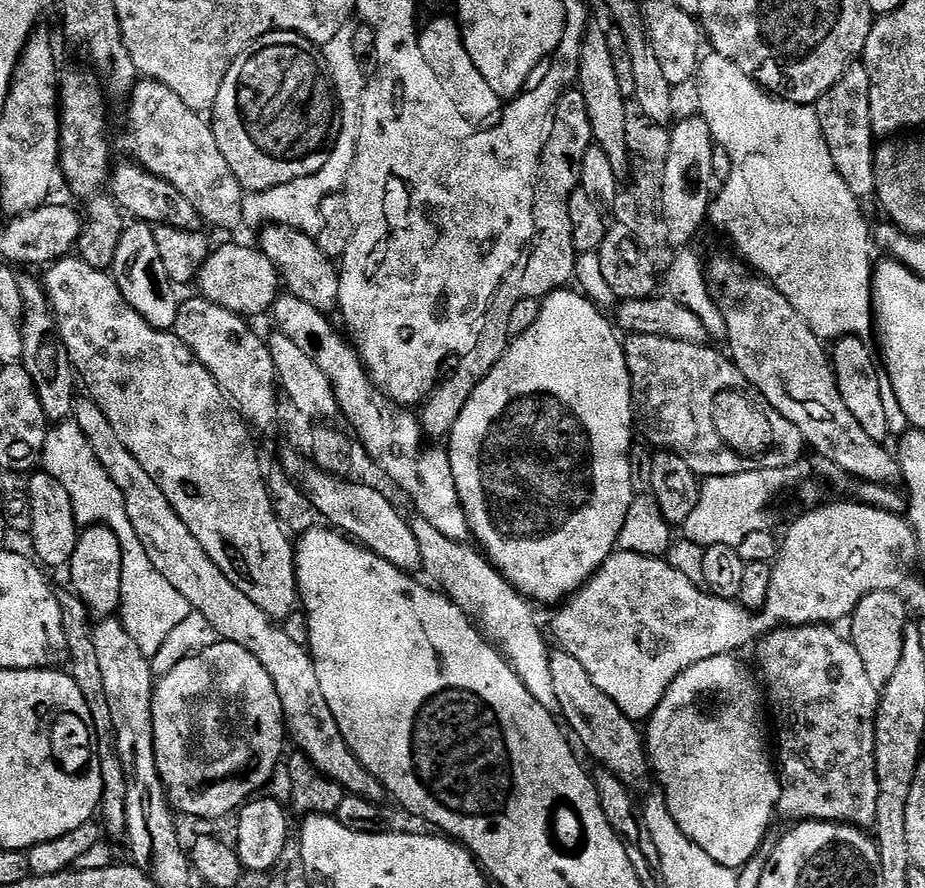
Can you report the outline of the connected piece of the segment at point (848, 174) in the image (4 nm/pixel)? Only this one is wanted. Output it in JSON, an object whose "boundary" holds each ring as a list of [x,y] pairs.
{"boundary":[[[854,62],[844,71],[840,81],[814,105],[834,164],[842,174],[846,186],[850,186],[850,190],[858,198],[868,195],[871,197],[876,190],[876,148],[874,143],[872,144],[874,133],[870,112],[871,90],[872,82],[868,69],[863,63]]]}

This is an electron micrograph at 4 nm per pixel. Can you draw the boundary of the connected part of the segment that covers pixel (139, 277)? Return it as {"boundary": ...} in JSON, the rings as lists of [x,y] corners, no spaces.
{"boundary":[[[132,222],[124,229],[117,256],[119,263],[124,263],[124,273],[118,276],[120,289],[128,300],[128,305],[137,312],[152,328],[172,330],[177,327],[182,316],[181,301],[176,301],[177,285],[172,283],[162,260],[162,250],[158,250],[156,233],[153,225],[143,222]]]}

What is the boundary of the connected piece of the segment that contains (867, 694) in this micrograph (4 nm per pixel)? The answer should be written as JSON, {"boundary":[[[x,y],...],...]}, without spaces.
{"boundary":[[[797,624],[795,626],[781,626],[768,633],[755,645],[754,651],[756,651],[756,664],[755,667],[760,667],[759,675],[762,677],[763,687],[766,689],[766,704],[770,709],[770,716],[776,719],[776,740],[780,743],[780,760],[778,756],[778,775],[780,777],[780,803],[778,805],[779,815],[785,816],[786,819],[792,820],[788,822],[835,822],[837,824],[851,824],[852,827],[861,830],[868,830],[875,825],[878,818],[878,774],[876,773],[876,712],[880,708],[880,694],[881,689],[874,686],[874,682],[870,682],[870,674],[866,674],[866,666],[862,666],[862,658],[858,658],[858,650],[851,642],[851,639],[847,635],[839,636],[836,633],[835,627],[827,624]]]}

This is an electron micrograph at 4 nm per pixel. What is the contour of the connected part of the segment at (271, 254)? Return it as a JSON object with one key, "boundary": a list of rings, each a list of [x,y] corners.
{"boundary":[[[273,224],[265,229],[258,241],[258,247],[280,269],[283,279],[286,281],[287,291],[321,310],[327,309],[327,304],[335,305],[340,298],[341,273],[338,271],[337,265],[335,268],[328,261],[327,254],[316,245],[317,241],[306,232],[284,228],[280,224]]]}

